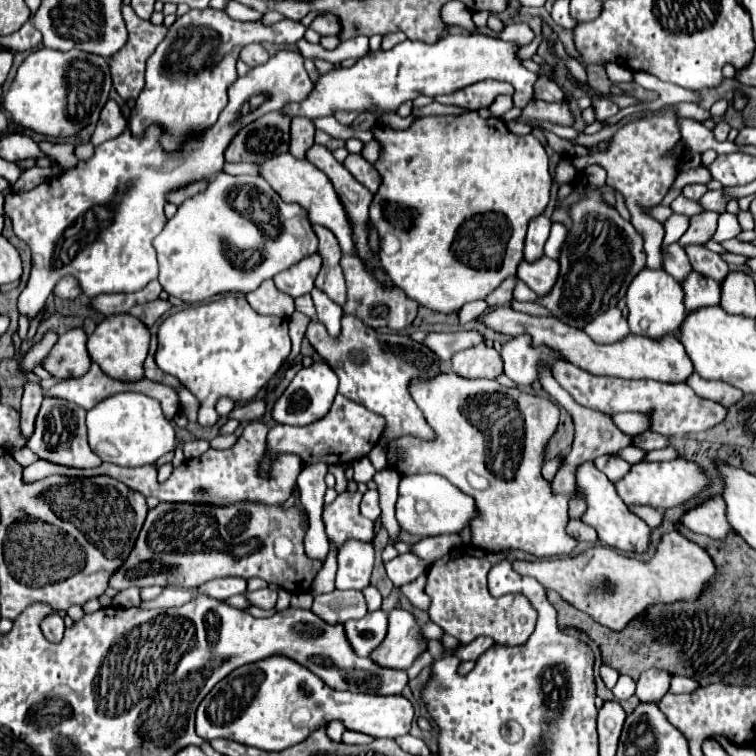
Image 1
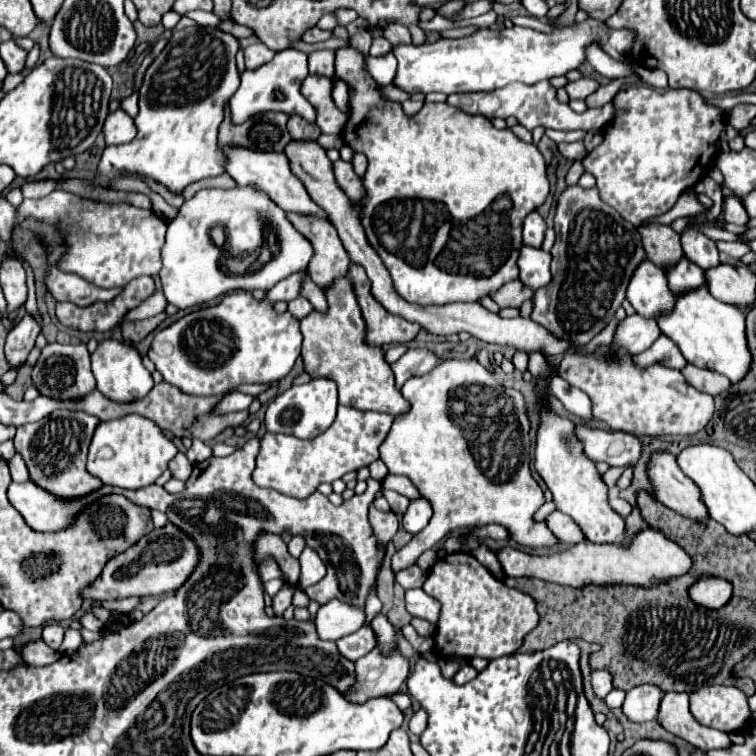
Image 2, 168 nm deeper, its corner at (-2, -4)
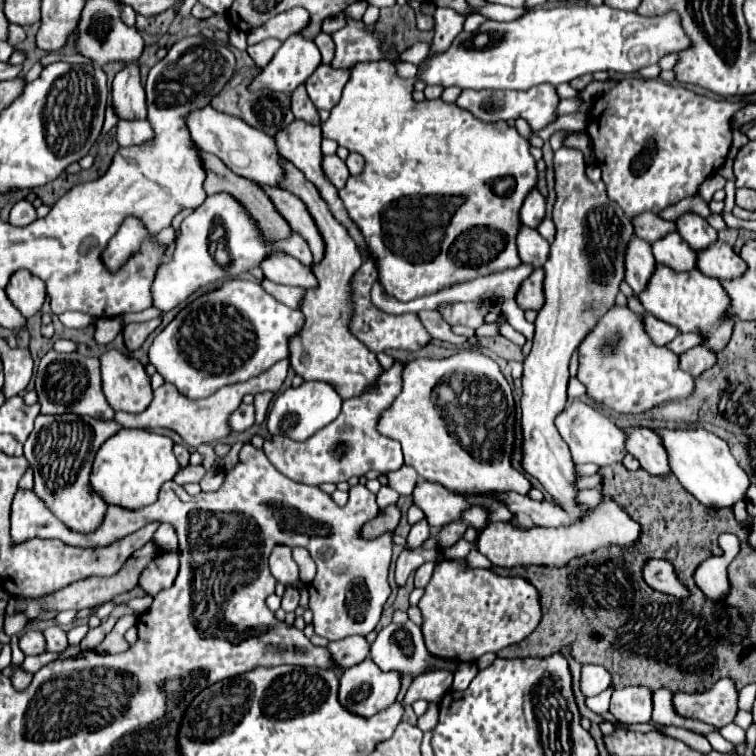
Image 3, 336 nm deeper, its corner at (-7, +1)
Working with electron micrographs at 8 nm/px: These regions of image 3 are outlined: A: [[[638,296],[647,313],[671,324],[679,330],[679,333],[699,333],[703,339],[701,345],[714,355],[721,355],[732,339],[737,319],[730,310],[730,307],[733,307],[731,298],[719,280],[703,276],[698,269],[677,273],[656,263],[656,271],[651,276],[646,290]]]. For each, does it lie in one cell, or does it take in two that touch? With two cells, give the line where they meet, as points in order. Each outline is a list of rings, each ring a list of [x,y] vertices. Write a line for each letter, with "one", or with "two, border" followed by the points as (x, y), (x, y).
A: one

